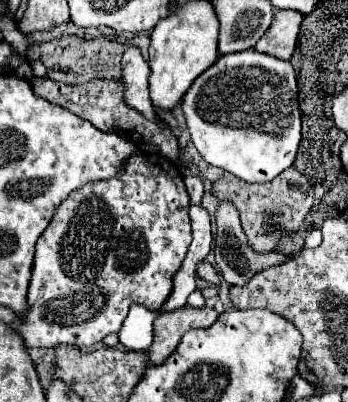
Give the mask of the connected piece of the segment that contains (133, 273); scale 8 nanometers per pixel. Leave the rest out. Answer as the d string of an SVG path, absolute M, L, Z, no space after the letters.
M133 154L127 158L123 170L119 170L119 174L115 178L107 178L107 180L97 180L97 182L89 182L77 190L73 190L55 210L53 220L49 222L47 230L39 236L37 244L35 244L35 266L33 266L33 276L31 276L31 286L29 286L29 314L27 318L23 318L23 324L17 328L17 332L23 336L27 348L33 346L43 346L43 348L55 348L57 344L71 344L71 346L93 346L97 342L101 342L107 334L113 334L121 328L127 310L131 304L143 304L149 310L161 310L163 302L169 298L171 288L173 288L173 276L175 272L181 268L183 258L189 250L191 244L191 222L189 222L189 196L183 184L183 178L179 174L179 170L175 168L175 164L167 158L163 158L161 154Z

